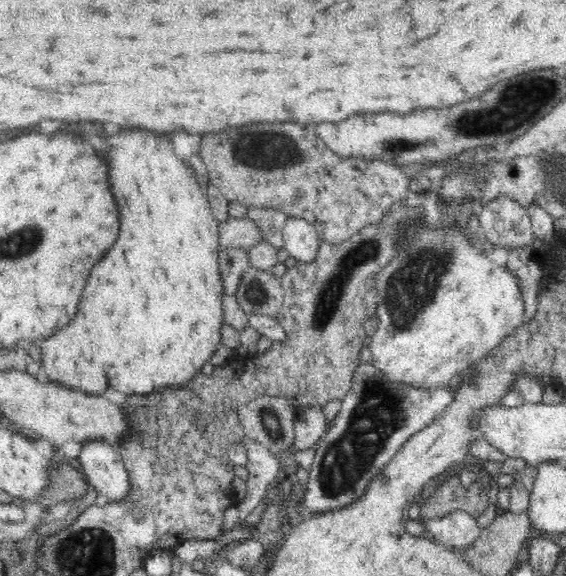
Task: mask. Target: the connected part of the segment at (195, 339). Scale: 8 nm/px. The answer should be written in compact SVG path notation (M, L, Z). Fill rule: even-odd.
M133 128L133 130L125 130L121 134L109 136L107 138L109 146L103 152L103 158L107 160L109 166L109 184L111 184L111 192L117 200L119 206L119 238L117 242L109 248L109 252L101 258L101 262L97 262L97 266L93 266L91 276L87 280L87 286L83 290L81 296L81 304L79 304L79 312L77 316L69 322L67 328L59 330L55 336L41 340L39 347L41 349L41 364L46 372L46 376L50 382L61 384L66 388L77 389L85 394L101 396L103 390L109 387L115 390L123 390L125 397L133 396L133 394L141 394L141 396L151 396L153 390L155 392L163 392L167 388L187 389L189 382L198 376L199 370L204 364L210 360L213 352L216 350L217 344L220 343L220 328L223 326L223 305L221 297L224 294L220 271L222 262L219 260L219 222L213 216L213 211L209 206L208 198L201 183L197 179L197 174L191 170L189 166L185 166L185 162L181 162L177 158L177 154L173 152L173 144L171 138L163 140L163 134L155 134L155 132L147 132L141 128Z

